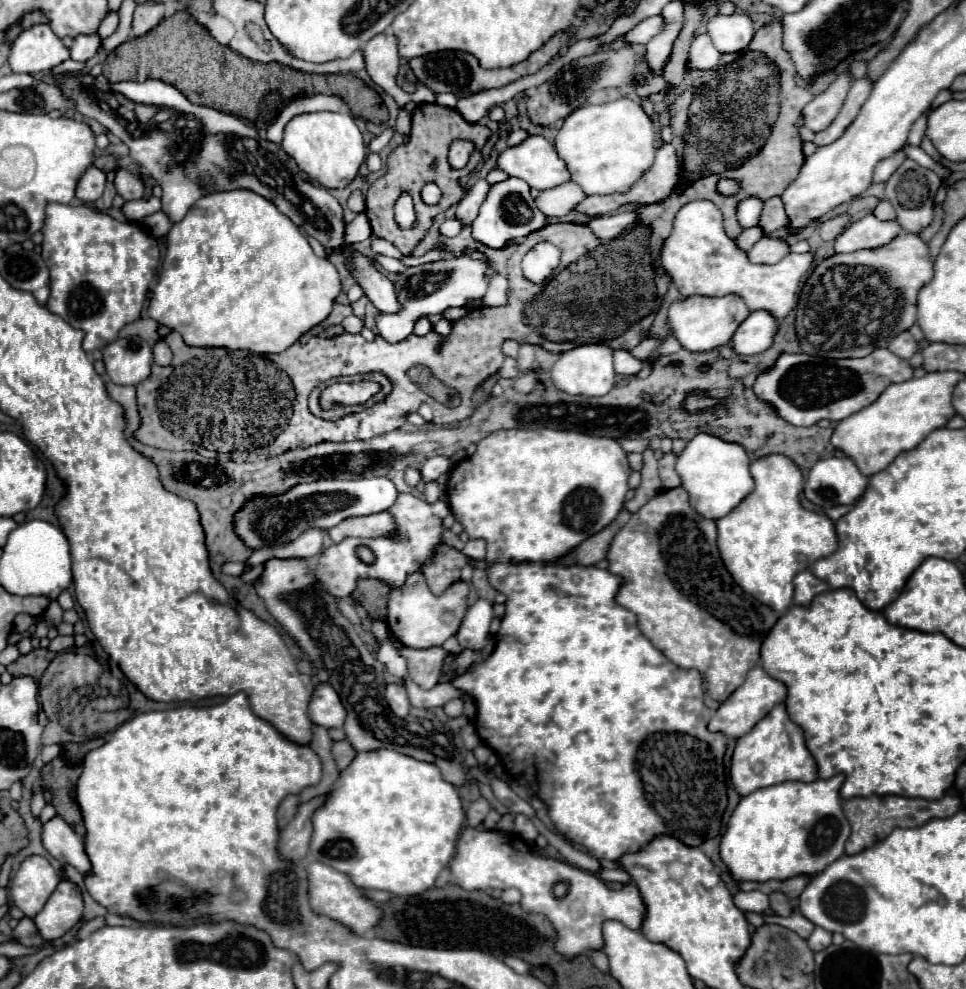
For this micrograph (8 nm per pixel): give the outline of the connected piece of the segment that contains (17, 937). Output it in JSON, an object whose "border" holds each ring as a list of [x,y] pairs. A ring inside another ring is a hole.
{"border":[[[21,918],[19,920],[19,924],[13,930],[13,940],[23,944],[23,946],[35,946],[35,948],[45,944],[45,940],[39,936],[39,932],[37,932],[31,918]]]}

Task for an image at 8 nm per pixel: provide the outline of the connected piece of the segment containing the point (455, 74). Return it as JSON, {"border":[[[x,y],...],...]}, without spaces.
{"border":[[[575,22],[575,24],[573,24],[571,28],[567,28],[565,32],[555,34],[547,44],[543,44],[539,50],[535,50],[525,62],[515,64],[515,66],[509,66],[509,68],[497,68],[497,70],[481,68],[475,56],[471,56],[471,54],[467,54],[467,52],[461,52],[461,50],[447,50],[447,52],[435,52],[435,54],[419,56],[419,58],[413,58],[413,60],[409,62],[409,66],[413,68],[415,76],[417,76],[427,88],[431,88],[435,94],[439,94],[439,92],[451,92],[451,94],[455,94],[457,98],[467,98],[467,96],[477,94],[477,92],[483,92],[483,90],[503,88],[503,86],[515,82],[515,80],[521,78],[521,76],[539,72],[547,62],[551,62],[551,60],[557,56],[563,36],[565,36],[565,34],[569,34],[569,36],[575,34],[575,32],[577,32],[577,26],[579,26],[579,22]]]}

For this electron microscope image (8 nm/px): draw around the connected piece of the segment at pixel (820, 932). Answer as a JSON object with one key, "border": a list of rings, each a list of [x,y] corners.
{"border":[[[815,928],[811,938],[809,938],[809,944],[811,944],[809,948],[813,952],[821,952],[821,948],[827,948],[831,944],[831,934],[827,930],[823,930],[823,928]]]}

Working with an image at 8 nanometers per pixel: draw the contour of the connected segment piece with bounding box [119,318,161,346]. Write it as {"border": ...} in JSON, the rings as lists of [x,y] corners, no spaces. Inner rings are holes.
{"border":[[[139,318],[139,320],[135,320],[133,324],[127,324],[127,326],[121,330],[119,336],[121,336],[121,338],[139,336],[139,338],[143,338],[149,346],[155,346],[155,344],[161,340],[157,328],[159,328],[159,322],[157,322],[157,320],[153,320],[153,318]]]}

